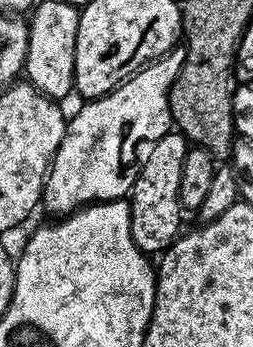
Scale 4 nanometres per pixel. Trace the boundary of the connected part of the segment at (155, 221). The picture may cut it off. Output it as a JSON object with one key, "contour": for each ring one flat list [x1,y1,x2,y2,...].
{"contour":[[170,129,147,153,147,161,139,169,139,177,127,196,131,213,131,237,140,251,153,257,165,251,182,234,181,182,183,165,191,144,180,131]]}

